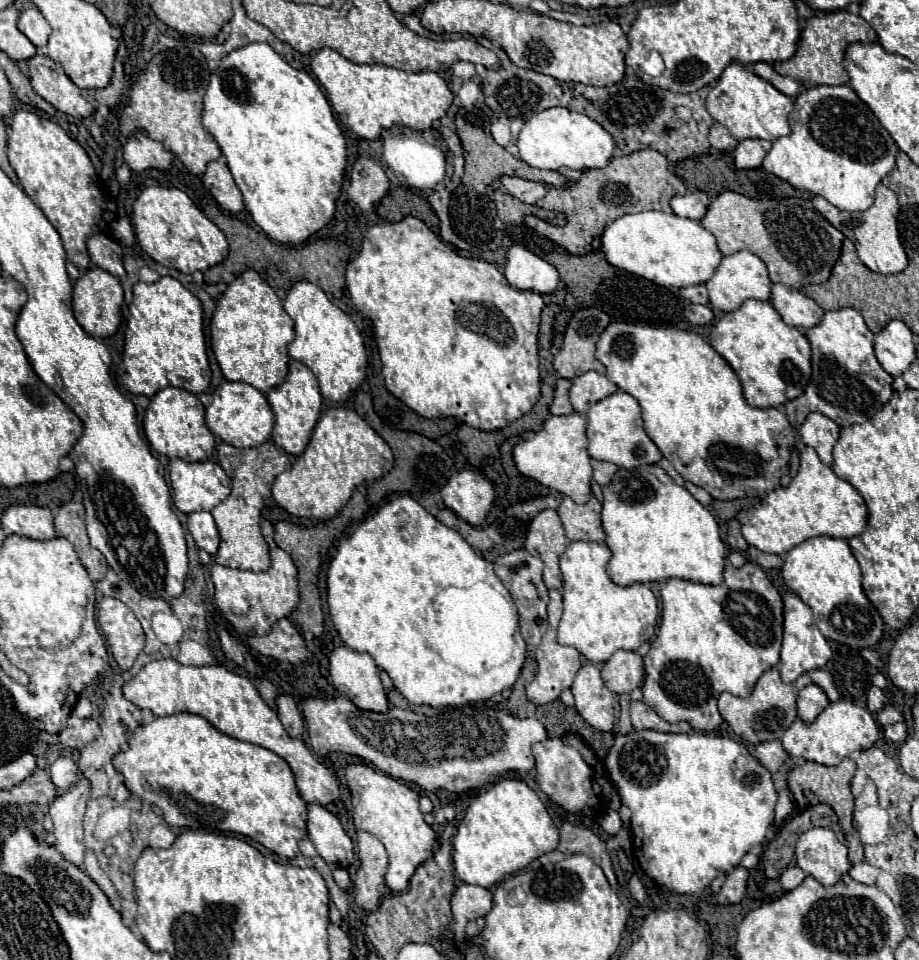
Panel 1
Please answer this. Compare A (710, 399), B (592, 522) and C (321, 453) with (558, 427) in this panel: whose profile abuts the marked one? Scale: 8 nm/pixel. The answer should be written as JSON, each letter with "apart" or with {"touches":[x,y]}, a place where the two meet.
{"A":"apart","B":{"touches":[577,502]},"C":"apart"}

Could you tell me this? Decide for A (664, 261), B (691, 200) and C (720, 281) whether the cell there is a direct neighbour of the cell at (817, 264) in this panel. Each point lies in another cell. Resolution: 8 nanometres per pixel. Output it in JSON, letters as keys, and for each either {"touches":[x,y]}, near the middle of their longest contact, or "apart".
{"A":{"touches":[714,237]},"B":{"touches":[706,210]},"C":{"touches":[756,256]}}

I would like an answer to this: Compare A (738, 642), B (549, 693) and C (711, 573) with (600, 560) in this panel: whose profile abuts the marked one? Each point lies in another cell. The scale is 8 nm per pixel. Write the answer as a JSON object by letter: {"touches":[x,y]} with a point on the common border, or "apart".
{"A":{"touches":[658,620]},"B":{"touches":[557,631]},"C":{"touches":[611,578]}}

